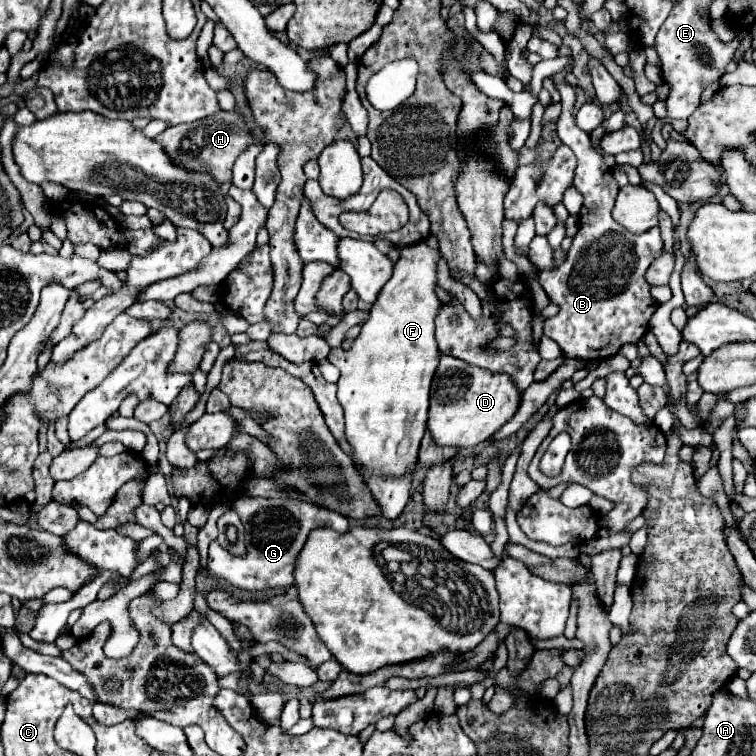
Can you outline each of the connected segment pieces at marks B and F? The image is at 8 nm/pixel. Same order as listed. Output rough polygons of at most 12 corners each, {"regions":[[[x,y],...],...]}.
{"regions":[[[555,84],[557,134],[585,196],[567,260],[539,272],[545,336],[603,360],[647,334],[659,228],[611,218],[617,182]],[[403,248],[341,370],[365,478],[417,468],[439,256]]]}

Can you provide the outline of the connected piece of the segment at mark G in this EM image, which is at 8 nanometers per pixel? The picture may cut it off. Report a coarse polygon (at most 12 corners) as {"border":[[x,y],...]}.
{"border":[[237,498],[247,552],[207,568],[247,592],[291,588],[309,530],[345,516],[299,498]]}

